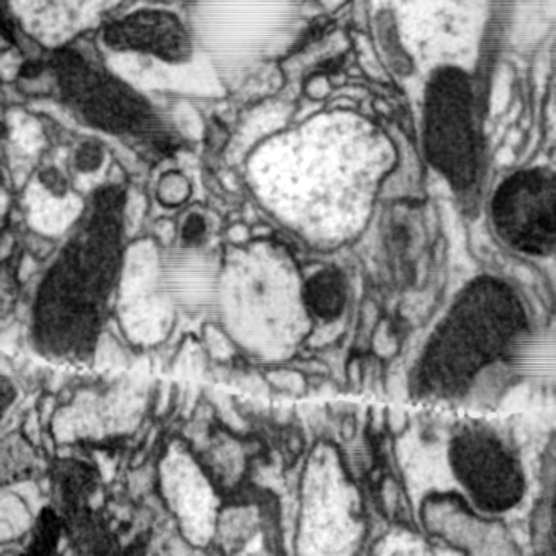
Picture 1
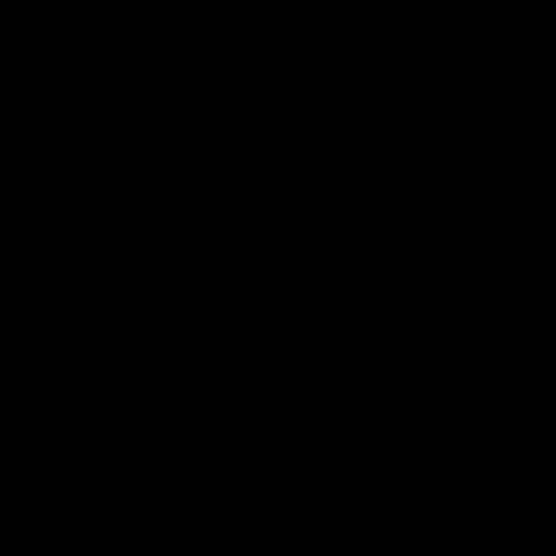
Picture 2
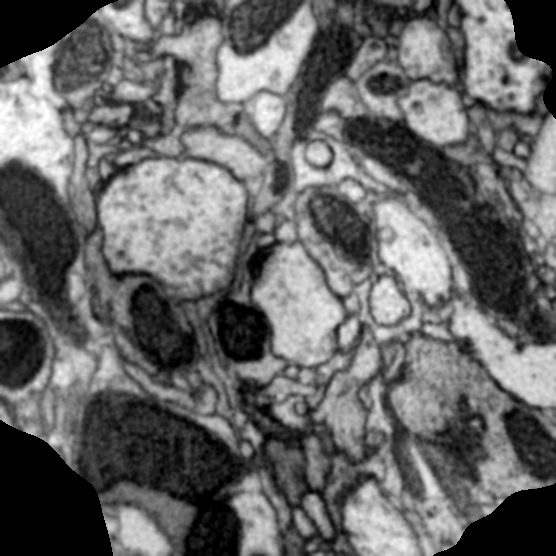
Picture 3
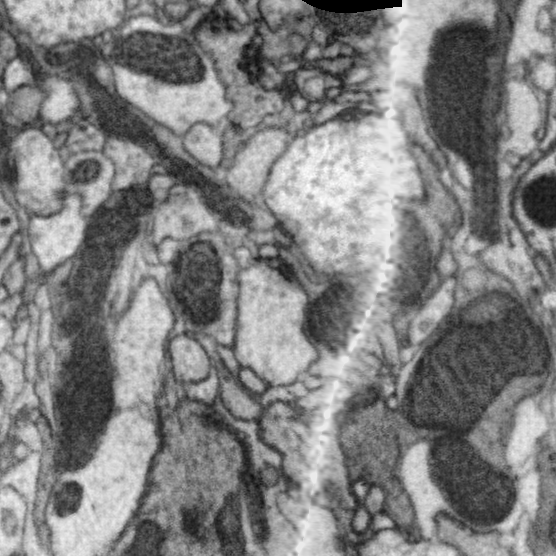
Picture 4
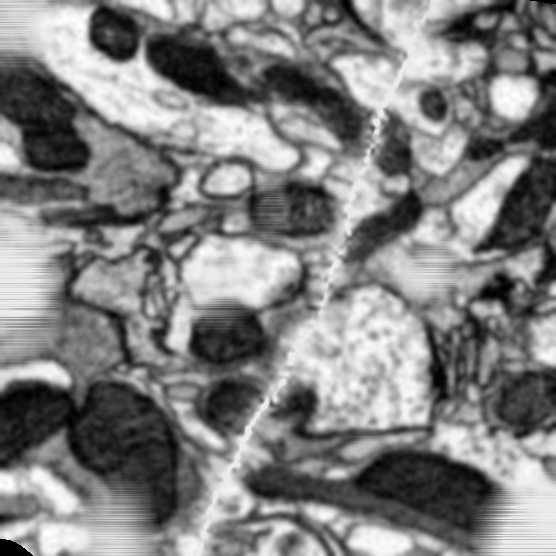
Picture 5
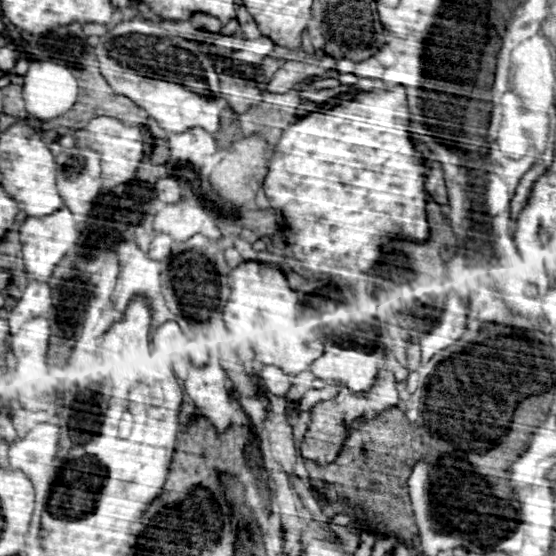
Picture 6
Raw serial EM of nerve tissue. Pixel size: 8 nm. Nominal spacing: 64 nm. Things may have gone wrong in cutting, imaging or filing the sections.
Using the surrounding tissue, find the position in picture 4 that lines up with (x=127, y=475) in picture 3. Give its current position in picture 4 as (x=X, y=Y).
(x=508, y=365)

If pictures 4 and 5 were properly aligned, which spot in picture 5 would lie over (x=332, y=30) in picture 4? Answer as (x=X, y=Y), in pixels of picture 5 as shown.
(x=521, y=379)

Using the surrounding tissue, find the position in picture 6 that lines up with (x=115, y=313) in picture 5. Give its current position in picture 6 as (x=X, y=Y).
(x=348, y=427)

